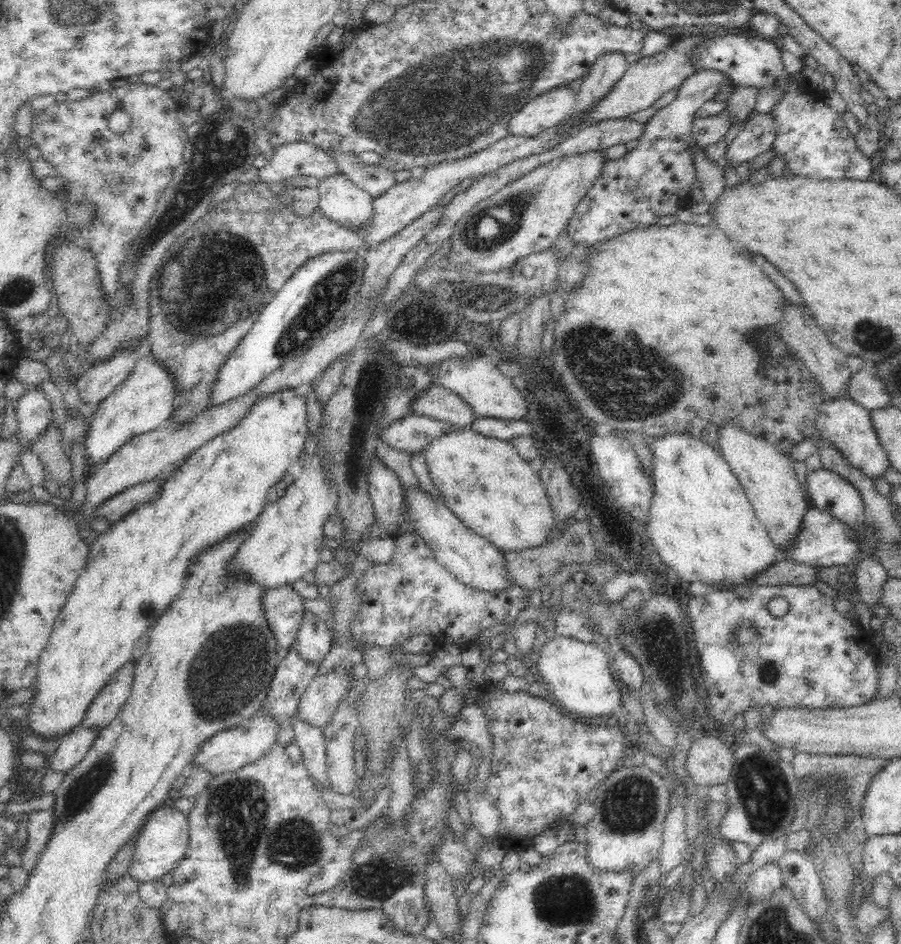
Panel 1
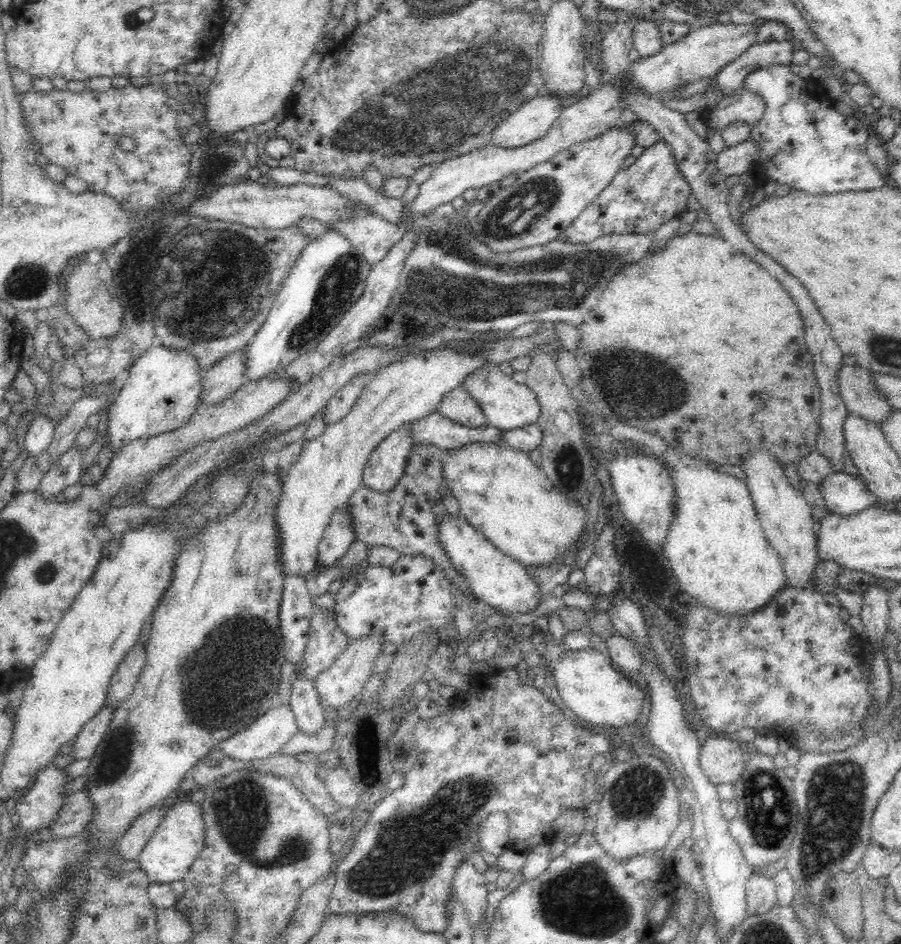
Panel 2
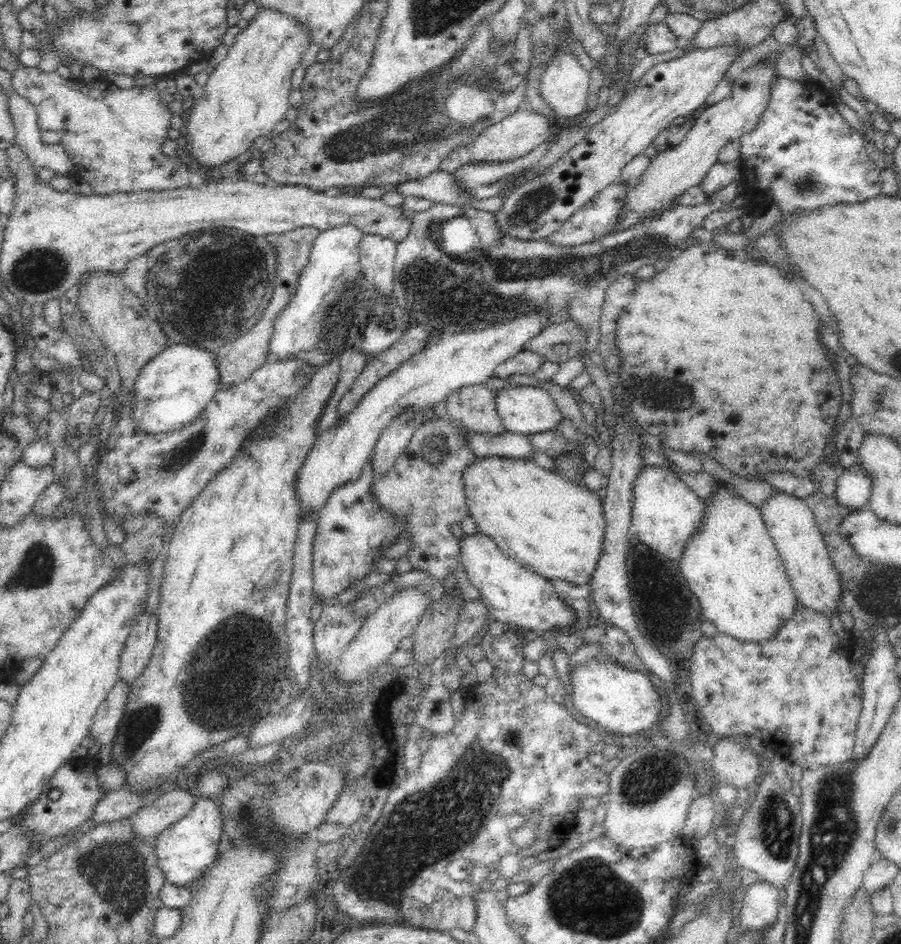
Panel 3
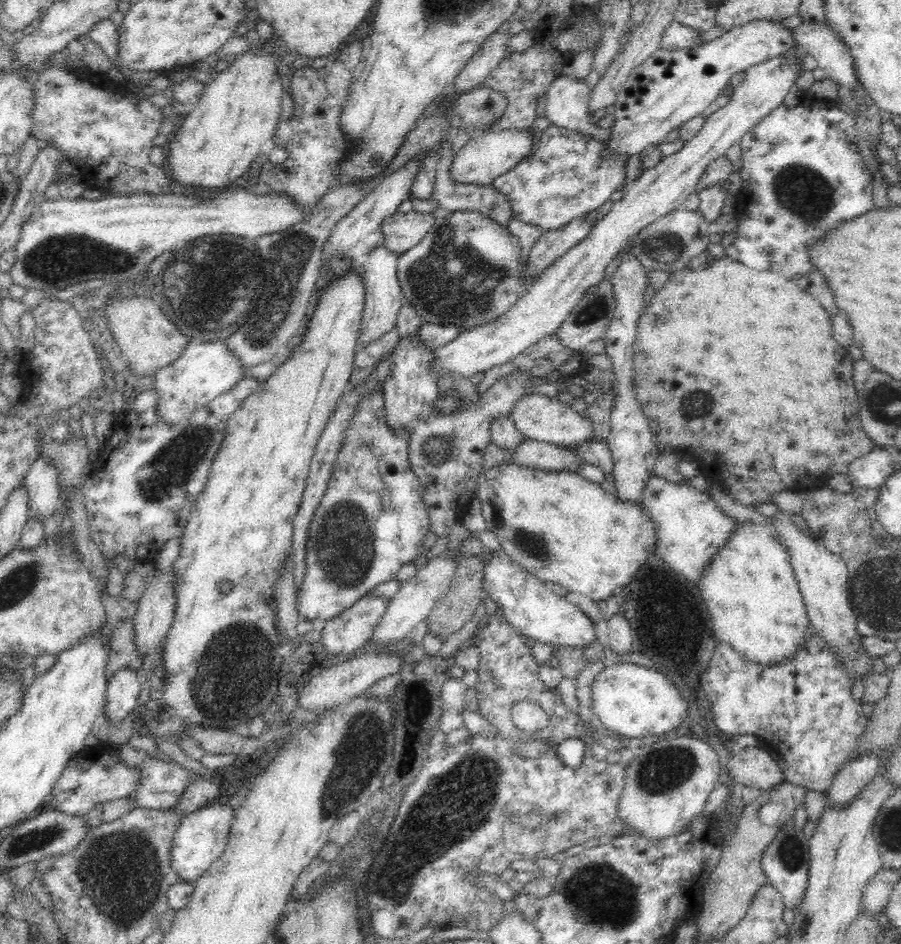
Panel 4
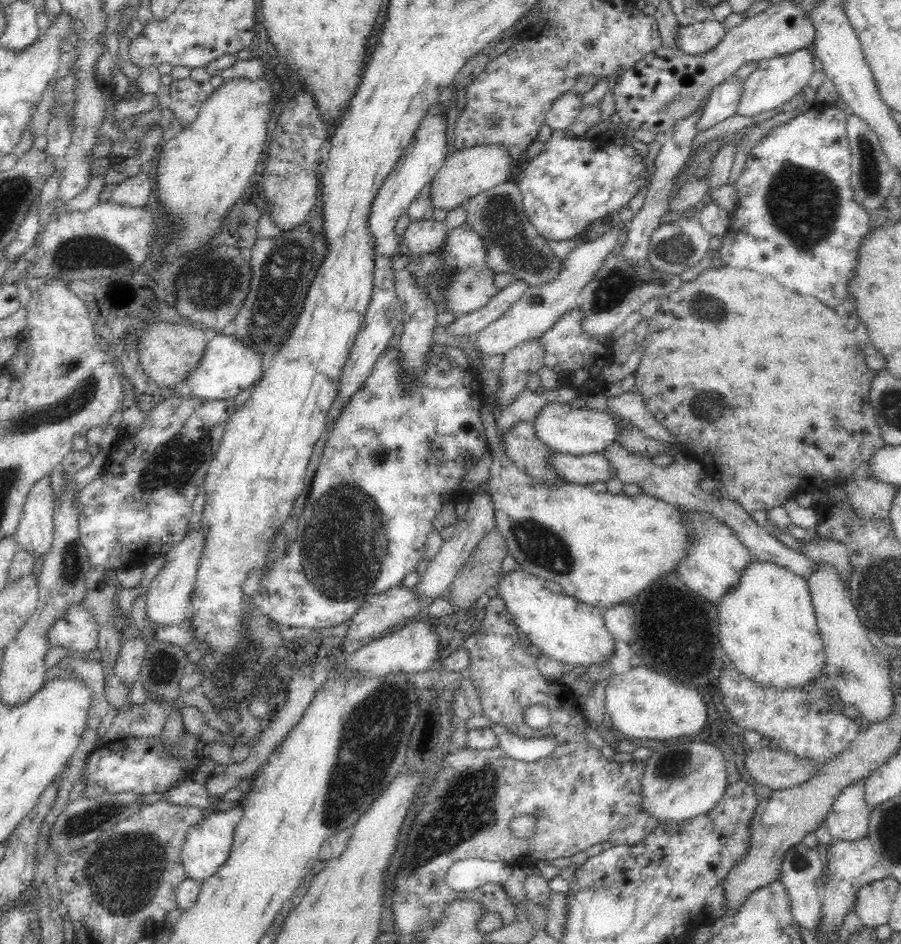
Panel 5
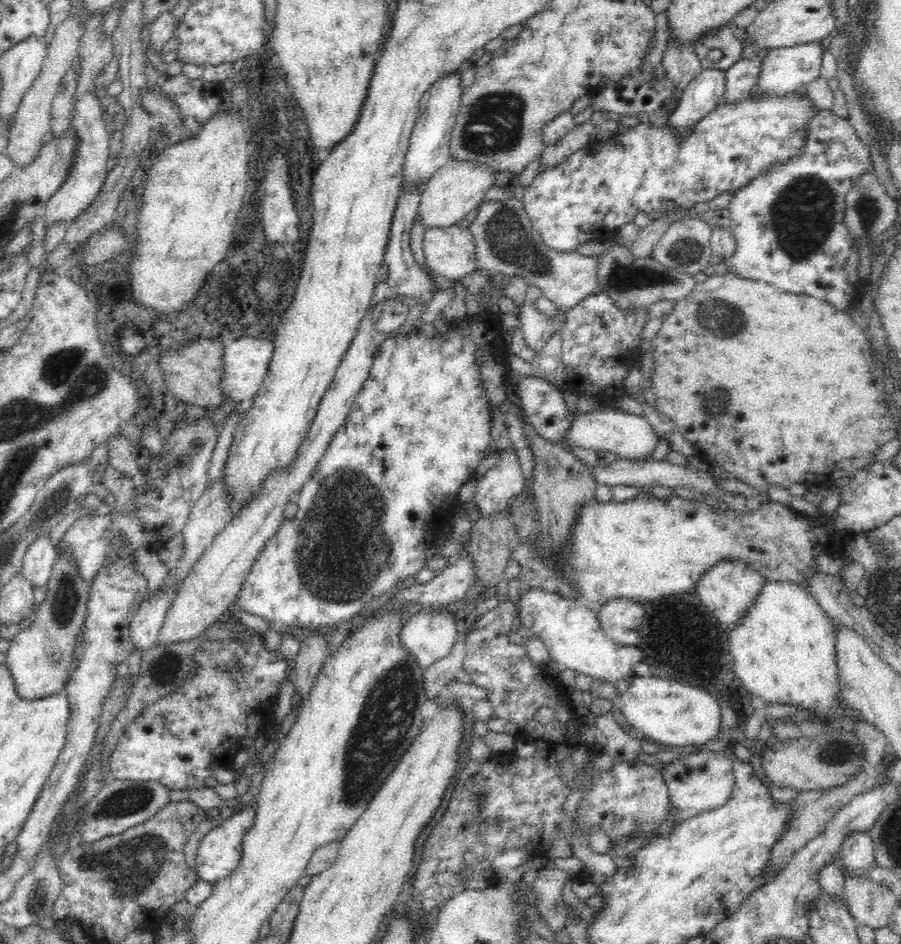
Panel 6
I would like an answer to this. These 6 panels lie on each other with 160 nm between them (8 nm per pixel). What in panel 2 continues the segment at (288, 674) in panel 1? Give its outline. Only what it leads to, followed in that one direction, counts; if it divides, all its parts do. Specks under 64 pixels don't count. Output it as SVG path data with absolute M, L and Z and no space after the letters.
M318 608L312 615L309 629L308 642L306 648L304 648L304 652L302 652L300 664L295 667L295 677L292 678L293 681L291 682L290 688L292 688L293 682L297 679L298 675L314 680L323 670L326 670L333 663L333 660L347 647L349 641L346 633L338 629L335 613L332 610Z

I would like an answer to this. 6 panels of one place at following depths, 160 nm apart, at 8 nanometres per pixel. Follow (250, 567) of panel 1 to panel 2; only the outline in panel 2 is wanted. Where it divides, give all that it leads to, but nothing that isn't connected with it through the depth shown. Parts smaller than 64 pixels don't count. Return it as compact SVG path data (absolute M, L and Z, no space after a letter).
M444 347L428 354L408 356L373 374L352 410L339 422L327 426L321 436L306 442L296 463L289 468L274 510L278 527L278 563L285 576L305 577L317 568L322 535L333 514L362 486L364 466L376 446L398 428L436 412L442 396L461 386L470 373L486 364L481 356L469 356Z

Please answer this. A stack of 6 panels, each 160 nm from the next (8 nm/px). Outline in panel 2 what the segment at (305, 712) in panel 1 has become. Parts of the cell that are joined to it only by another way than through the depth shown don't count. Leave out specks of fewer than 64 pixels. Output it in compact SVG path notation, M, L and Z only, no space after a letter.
M369 636L349 640L347 647L333 660L333 663L314 679L314 689L320 695L320 704L329 713L344 707L362 692L364 684L373 674L375 658L381 653L382 645L382 637Z

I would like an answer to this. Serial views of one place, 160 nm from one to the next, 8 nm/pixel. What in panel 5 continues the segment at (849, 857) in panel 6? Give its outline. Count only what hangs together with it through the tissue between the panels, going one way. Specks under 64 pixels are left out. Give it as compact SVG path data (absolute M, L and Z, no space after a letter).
M866 779L846 786L834 800L825 823L834 839L856 841L869 835L868 822L872 808L866 805Z

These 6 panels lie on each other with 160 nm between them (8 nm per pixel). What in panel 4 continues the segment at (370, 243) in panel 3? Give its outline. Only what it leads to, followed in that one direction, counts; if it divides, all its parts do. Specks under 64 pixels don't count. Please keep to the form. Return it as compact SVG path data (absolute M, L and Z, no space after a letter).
M376 246L368 253L368 259L364 262L364 273L361 281L365 287L365 308L362 318L362 330L359 336L359 346L380 339L386 332L395 328L397 317L405 301L399 286L397 277L397 260L399 254L385 247Z

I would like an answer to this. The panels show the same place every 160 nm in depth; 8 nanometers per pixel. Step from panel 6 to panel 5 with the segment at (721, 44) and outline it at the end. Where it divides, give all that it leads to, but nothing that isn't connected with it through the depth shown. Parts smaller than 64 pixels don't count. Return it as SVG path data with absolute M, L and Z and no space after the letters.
M717 20L679 24L676 28L676 47L686 54L702 54L712 50L725 34L724 26Z

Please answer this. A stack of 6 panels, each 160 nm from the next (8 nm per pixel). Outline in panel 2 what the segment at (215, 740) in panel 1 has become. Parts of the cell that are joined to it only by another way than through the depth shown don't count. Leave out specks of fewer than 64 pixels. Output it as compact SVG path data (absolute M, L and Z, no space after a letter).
M277 703L276 706L270 707L262 716L259 716L248 728L232 734L228 738L224 738L222 742L218 742L216 749L224 752L226 756L242 761L252 762L266 760L269 756L280 752L284 744L298 732L298 725L294 719L294 713L290 705Z

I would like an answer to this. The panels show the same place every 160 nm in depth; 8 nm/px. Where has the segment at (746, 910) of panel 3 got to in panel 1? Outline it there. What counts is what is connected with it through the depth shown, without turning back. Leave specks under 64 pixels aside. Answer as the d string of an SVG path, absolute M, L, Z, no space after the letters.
M768 862L757 868L747 880L746 894L750 900L762 900L782 886L782 871L776 862Z

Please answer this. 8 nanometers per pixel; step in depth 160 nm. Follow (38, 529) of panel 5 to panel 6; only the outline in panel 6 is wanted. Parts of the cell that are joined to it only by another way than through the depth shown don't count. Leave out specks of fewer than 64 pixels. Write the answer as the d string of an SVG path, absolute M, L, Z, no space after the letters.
M48 532L36 536L22 558L21 571L26 581L33 586L44 587L49 582L56 554L57 547L52 543Z

